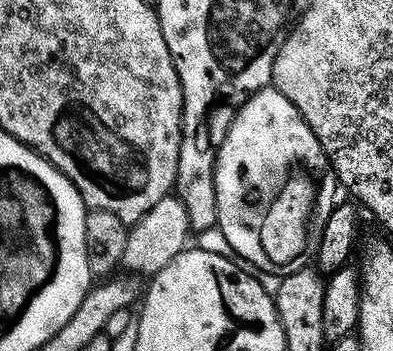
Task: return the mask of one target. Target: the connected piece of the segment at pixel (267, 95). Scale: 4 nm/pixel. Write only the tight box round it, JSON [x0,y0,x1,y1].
[216,86,338,274]

